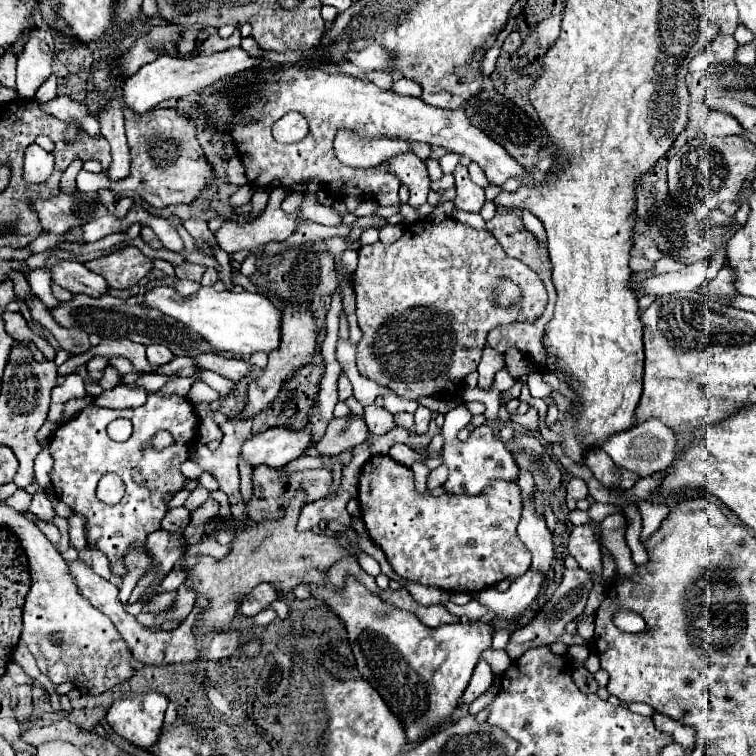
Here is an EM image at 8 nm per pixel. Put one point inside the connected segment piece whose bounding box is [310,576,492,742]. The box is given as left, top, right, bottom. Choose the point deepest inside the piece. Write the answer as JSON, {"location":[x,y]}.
{"location":[421,672]}

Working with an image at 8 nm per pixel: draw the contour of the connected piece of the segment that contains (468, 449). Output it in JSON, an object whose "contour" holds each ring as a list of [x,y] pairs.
{"contour":[[[450,412],[446,414],[444,426],[442,426],[442,436],[444,436],[444,448],[442,448],[442,462],[448,468],[448,480],[444,482],[444,488],[448,494],[468,494],[476,496],[482,494],[484,488],[490,486],[492,480],[506,480],[506,482],[516,482],[518,480],[518,466],[512,458],[512,454],[504,448],[500,438],[494,436],[494,432],[484,424],[476,428],[466,442],[460,442],[456,438],[458,430],[462,430],[466,424],[458,420],[456,416],[452,418]]]}

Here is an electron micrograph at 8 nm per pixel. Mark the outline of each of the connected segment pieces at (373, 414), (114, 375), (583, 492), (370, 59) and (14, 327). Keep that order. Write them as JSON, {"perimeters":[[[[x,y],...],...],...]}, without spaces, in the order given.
{"perimeters":[[[[376,402],[364,406],[364,420],[372,434],[386,434],[396,426],[392,420],[392,414],[388,410],[380,408]]],[[[106,368],[106,372],[104,372],[104,378],[100,380],[100,386],[104,388],[104,390],[110,390],[110,388],[114,388],[116,384],[118,384],[118,380],[120,380],[120,376],[118,376],[118,372],[114,370],[114,368]]],[[[574,476],[574,478],[568,482],[566,490],[568,490],[568,494],[566,494],[566,506],[568,506],[570,510],[576,510],[576,502],[588,496],[588,484],[586,484],[582,478],[578,478],[578,476]]],[[[372,44],[360,52],[350,50],[348,58],[362,70],[384,70],[388,68],[388,62],[390,62],[390,54],[378,44]]],[[[4,312],[4,324],[6,324],[6,332],[8,332],[14,340],[34,342],[42,352],[44,352],[44,348],[48,348],[48,346],[50,346],[48,342],[40,340],[38,336],[34,336],[34,334],[30,332],[30,328],[28,328],[28,324],[26,324],[26,320],[24,320],[24,316],[22,316],[22,314],[20,314],[20,316],[16,316],[16,314],[8,314],[8,312]]]]}

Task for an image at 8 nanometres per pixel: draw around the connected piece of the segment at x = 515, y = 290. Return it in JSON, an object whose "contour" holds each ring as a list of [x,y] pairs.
{"contour":[[[500,279],[495,290],[496,302],[504,308],[510,308],[522,300],[519,286],[507,279]]]}

